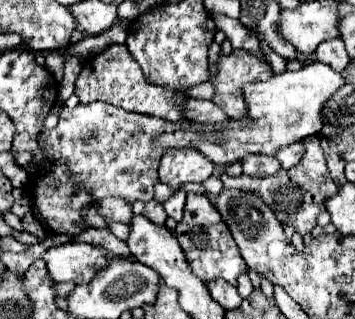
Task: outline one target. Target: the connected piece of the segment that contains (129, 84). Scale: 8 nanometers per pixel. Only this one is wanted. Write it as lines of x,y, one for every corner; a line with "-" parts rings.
111,45
103,53
85,59
83,69
75,81
75,95
79,97
79,103
93,103
93,101
105,101
111,105
117,105
125,111
135,111
143,115
161,117
165,121
181,121
185,119
185,111
181,109
181,103
189,99
187,89
173,89
169,85
155,85
149,83
139,67
139,63
131,57
125,45

